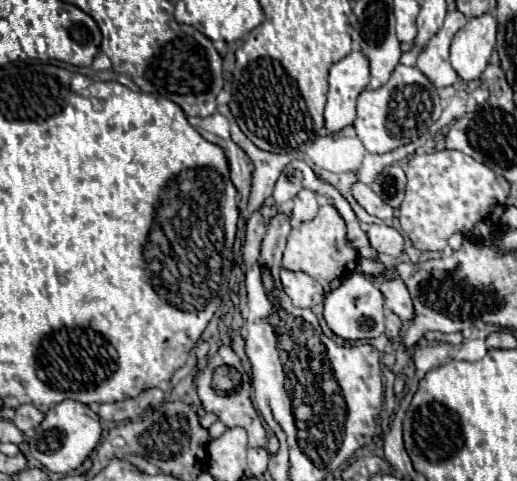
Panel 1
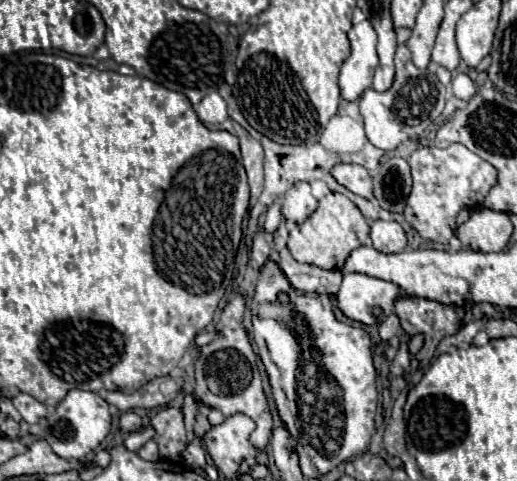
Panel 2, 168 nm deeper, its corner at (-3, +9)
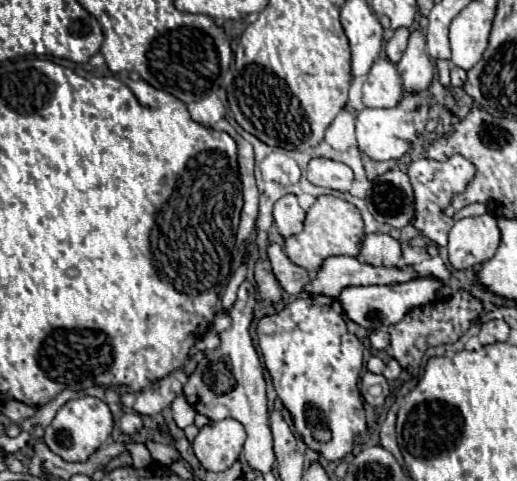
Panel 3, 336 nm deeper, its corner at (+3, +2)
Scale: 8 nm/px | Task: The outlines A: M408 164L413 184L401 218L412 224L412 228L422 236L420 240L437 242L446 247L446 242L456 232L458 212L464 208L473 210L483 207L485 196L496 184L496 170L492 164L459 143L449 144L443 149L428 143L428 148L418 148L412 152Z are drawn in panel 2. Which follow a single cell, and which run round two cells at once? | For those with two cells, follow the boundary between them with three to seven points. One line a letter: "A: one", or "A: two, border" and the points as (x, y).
A: one

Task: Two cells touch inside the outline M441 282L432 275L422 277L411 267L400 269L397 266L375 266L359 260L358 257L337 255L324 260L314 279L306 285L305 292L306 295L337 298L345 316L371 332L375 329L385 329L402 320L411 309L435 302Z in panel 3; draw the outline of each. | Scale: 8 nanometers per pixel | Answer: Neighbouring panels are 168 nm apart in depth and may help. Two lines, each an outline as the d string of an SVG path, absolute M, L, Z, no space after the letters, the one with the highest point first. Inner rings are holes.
M337 255L328 257L322 263L322 267L315 273L314 279L311 283L308 283L305 288L306 295L326 295L328 297L337 298L340 295L342 289L346 286L372 286L372 285L393 285L396 283L407 283L411 279L419 278L420 274L411 267L406 269L400 269L400 267L384 267L375 266L365 263L365 261L359 260L358 257Z
M428 275L393 285L346 286L337 299L345 311L345 316L371 332L375 329L385 329L390 324L402 320L411 309L435 302L441 282L437 277Z

